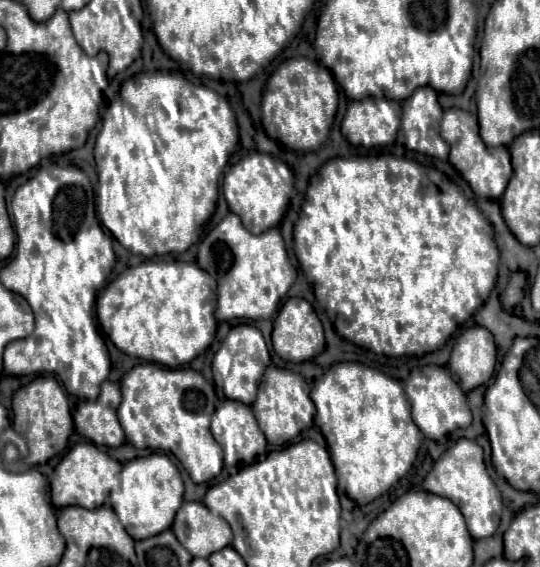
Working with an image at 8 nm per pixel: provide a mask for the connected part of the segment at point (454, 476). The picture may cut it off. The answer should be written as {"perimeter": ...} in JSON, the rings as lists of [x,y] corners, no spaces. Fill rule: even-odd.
{"perimeter":[[[461,438],[451,446],[431,468],[431,472],[423,480],[423,488],[427,492],[433,492],[437,496],[449,498],[461,508],[461,514],[467,520],[467,528],[475,540],[489,538],[499,526],[501,520],[501,492],[497,490],[495,482],[491,480],[485,460],[483,460],[483,448],[475,440]]]}

